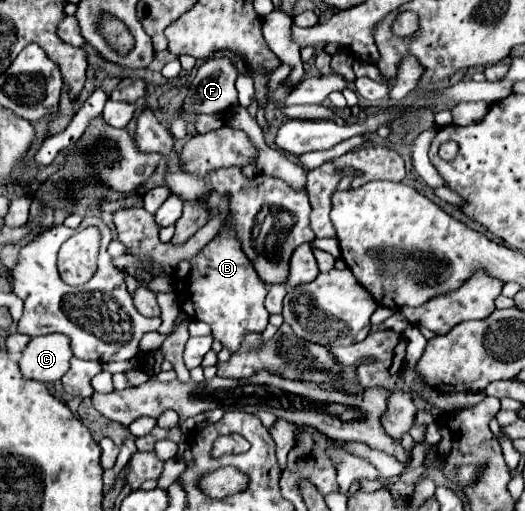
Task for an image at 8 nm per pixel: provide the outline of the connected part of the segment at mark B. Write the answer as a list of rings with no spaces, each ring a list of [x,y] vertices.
[[[230,212],[224,214],[222,230],[198,254],[178,262],[172,278],[180,308],[190,318],[210,324],[212,336],[236,352],[244,334],[264,332],[270,314],[264,308],[264,298],[268,292],[266,284],[262,284],[262,278],[244,254],[234,228],[228,228],[228,222],[232,222],[228,218],[232,218]]]

